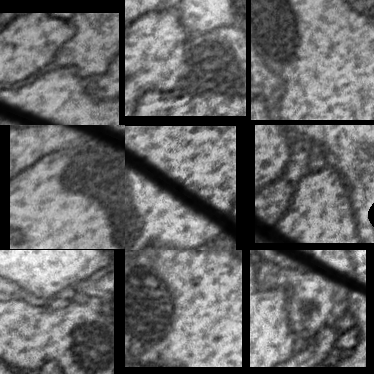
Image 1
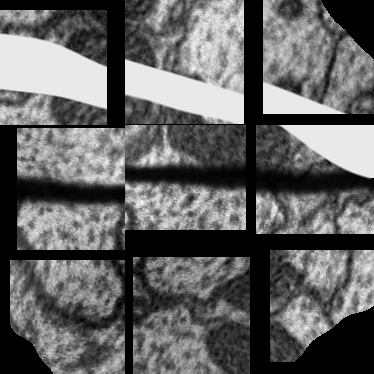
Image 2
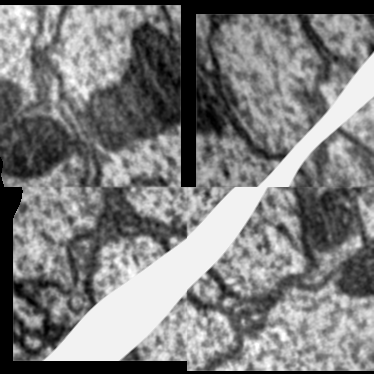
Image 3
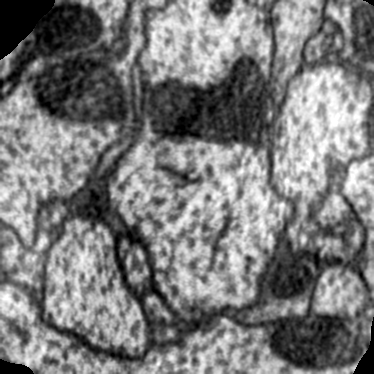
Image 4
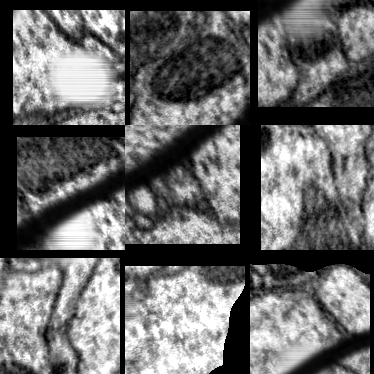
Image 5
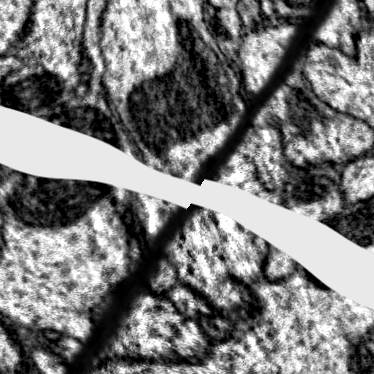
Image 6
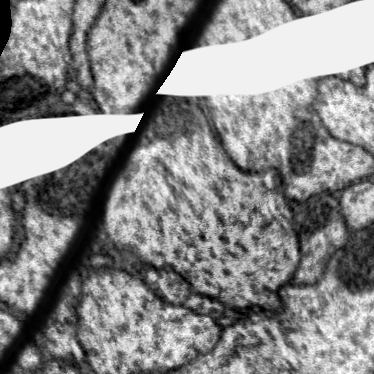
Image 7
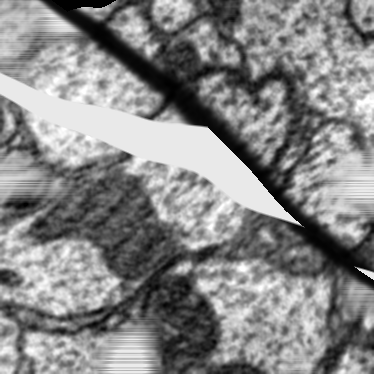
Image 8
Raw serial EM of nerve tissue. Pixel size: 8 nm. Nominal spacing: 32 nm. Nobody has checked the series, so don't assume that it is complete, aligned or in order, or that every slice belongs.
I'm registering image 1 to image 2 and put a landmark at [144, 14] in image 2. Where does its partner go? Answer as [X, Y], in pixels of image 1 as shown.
[92, 322]

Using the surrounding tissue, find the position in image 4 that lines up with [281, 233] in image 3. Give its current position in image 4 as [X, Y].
[242, 262]

